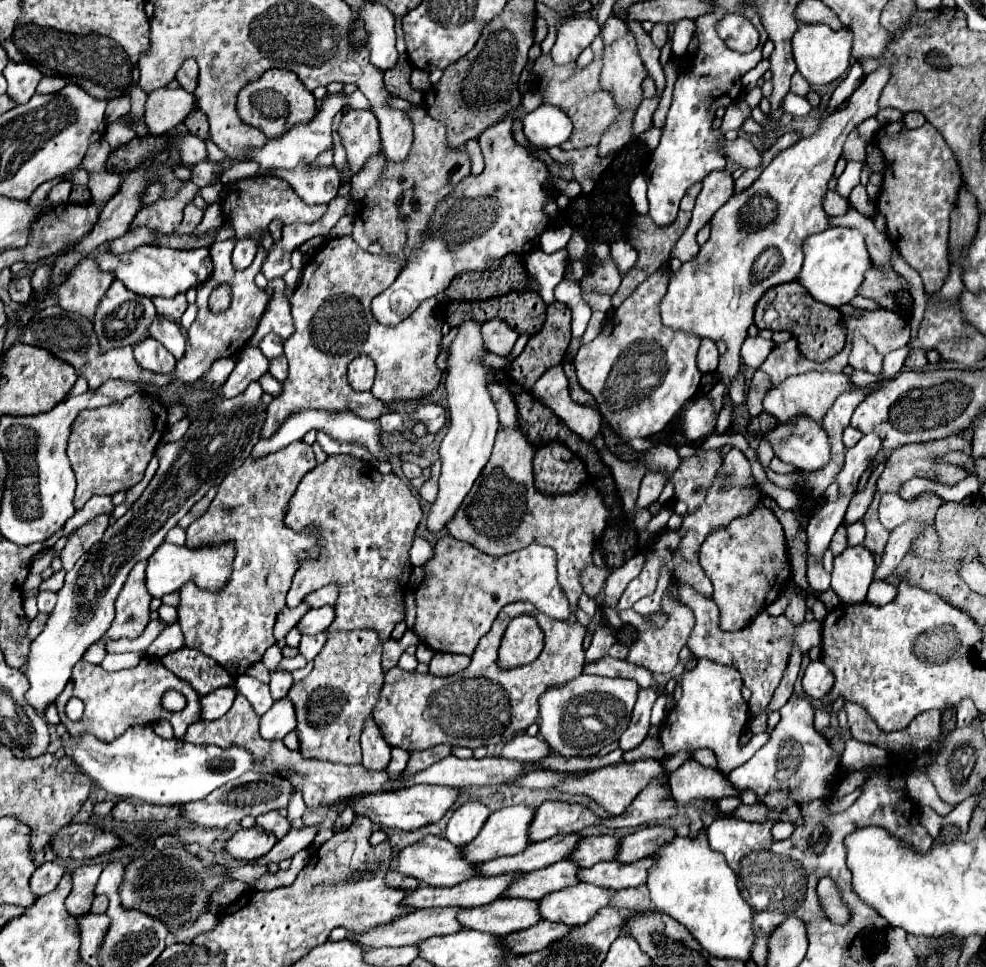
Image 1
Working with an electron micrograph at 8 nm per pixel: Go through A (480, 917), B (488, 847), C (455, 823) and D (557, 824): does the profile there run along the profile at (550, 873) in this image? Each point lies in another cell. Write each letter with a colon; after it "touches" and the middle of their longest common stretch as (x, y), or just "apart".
A: touches (519, 898)
B: apart
C: apart
D: apart

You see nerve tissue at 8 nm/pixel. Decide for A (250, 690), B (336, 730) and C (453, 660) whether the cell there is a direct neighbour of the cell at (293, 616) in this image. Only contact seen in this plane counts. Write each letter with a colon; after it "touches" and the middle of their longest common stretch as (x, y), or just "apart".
A: apart
B: apart
C: apart

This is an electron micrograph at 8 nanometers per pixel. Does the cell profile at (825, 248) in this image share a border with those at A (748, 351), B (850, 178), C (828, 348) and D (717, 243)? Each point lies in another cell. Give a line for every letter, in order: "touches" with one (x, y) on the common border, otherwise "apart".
A: apart
B: apart
C: touches (813, 297)
D: touches (802, 248)

